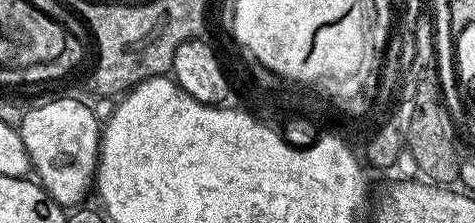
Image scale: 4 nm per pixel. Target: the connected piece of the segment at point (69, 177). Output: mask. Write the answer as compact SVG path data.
M55 97L44 105L35 105L31 110L28 108L18 131L25 143L34 176L43 190L58 205L82 206L87 192L90 189L92 192L96 184L99 168L101 121L95 118L94 111L75 97Z

